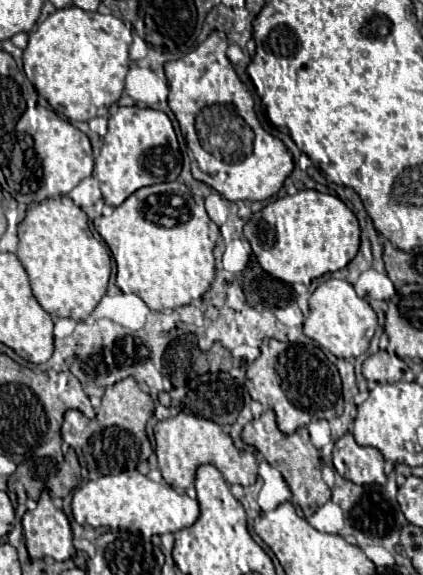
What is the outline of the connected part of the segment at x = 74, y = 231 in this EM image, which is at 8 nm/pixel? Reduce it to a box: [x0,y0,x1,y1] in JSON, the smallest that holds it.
[17,195,111,321]

